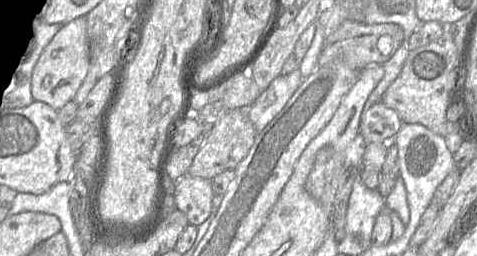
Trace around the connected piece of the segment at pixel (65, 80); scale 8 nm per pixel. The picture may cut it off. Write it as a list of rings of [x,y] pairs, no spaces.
[[[82,16],[60,29],[42,50],[30,76],[29,89],[33,101],[43,102],[56,111],[60,110],[73,100],[89,71],[89,67],[87,22],[85,16]]]

